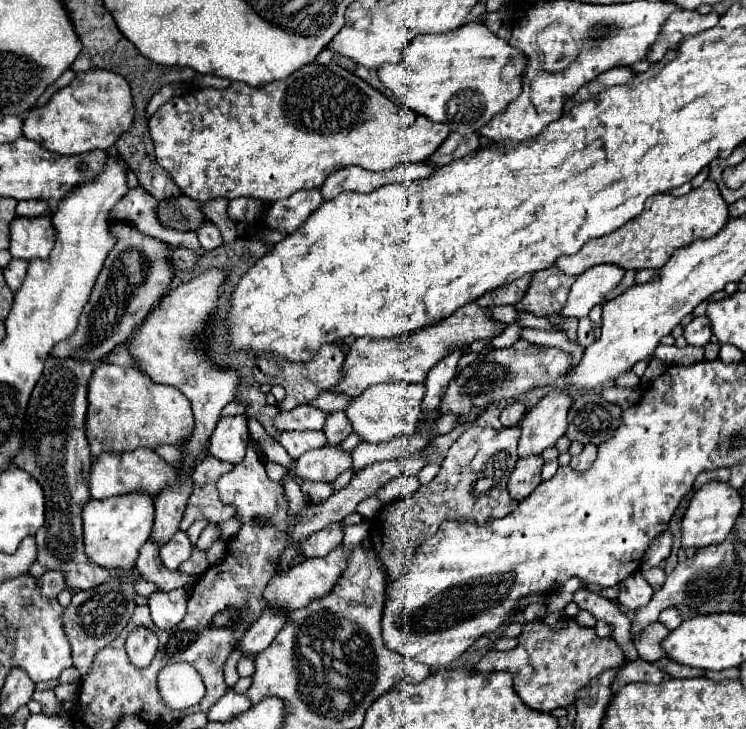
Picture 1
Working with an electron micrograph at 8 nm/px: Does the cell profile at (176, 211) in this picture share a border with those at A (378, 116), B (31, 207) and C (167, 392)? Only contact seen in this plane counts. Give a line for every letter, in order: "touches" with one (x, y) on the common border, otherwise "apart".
A: touches (192, 198)
B: apart
C: apart

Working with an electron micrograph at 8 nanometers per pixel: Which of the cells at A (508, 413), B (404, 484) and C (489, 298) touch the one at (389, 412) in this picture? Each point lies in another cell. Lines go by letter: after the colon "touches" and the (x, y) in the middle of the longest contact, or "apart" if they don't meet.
A: apart
B: apart
C: apart

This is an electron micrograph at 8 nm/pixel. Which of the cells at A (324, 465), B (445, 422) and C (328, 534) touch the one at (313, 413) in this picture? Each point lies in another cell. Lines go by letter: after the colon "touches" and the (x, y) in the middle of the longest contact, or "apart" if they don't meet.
A: apart
B: apart
C: apart

